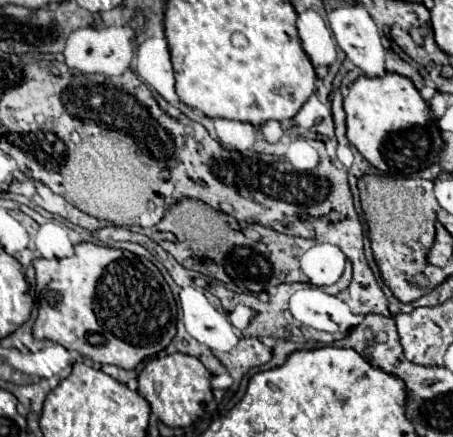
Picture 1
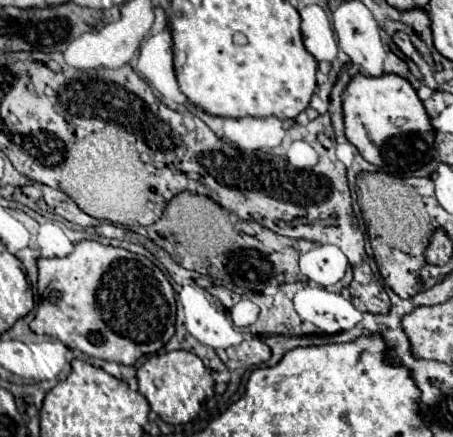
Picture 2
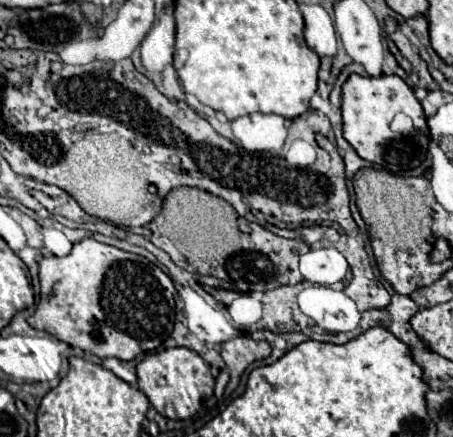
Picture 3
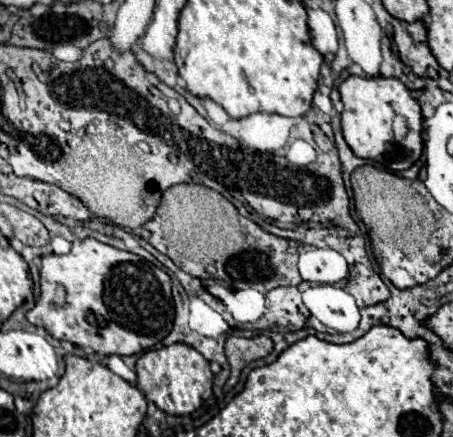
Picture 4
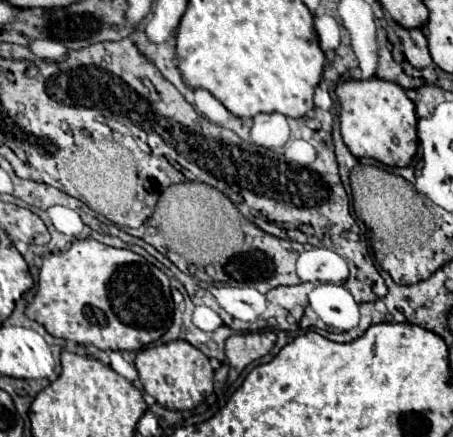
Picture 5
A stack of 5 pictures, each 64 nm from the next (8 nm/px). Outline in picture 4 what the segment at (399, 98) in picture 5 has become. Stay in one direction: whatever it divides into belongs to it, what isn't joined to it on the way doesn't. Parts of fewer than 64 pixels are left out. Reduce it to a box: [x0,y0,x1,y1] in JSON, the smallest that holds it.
[340,76,424,172]

